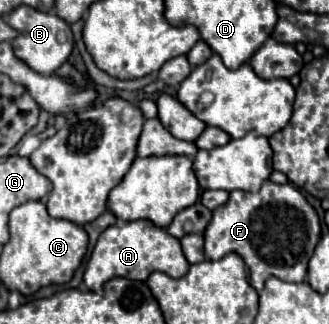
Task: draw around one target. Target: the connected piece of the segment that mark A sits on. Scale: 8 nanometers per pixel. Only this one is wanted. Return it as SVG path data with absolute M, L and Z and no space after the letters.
M130 221L122 225L112 225L96 241L96 247L86 263L84 285L90 291L100 291L102 285L114 277L126 277L132 281L146 281L150 273L162 271L174 279L186 275L190 263L186 261L180 241L166 233L166 229L154 227L148 221Z

